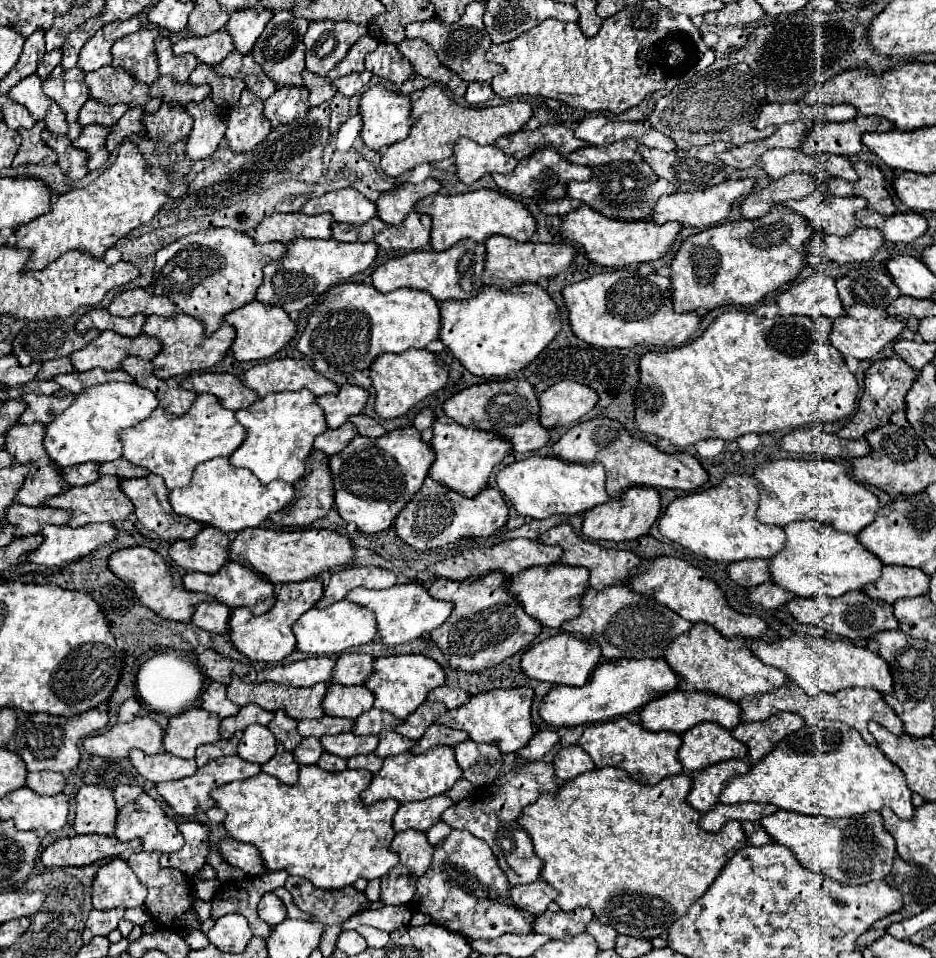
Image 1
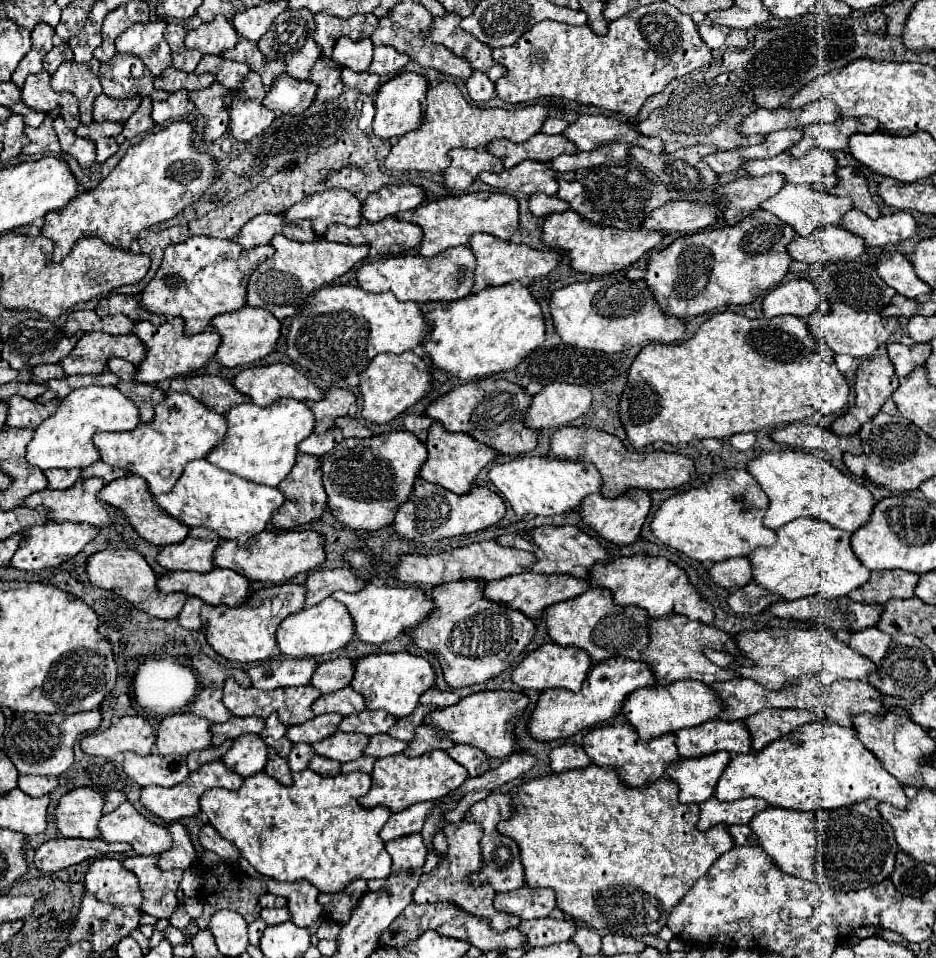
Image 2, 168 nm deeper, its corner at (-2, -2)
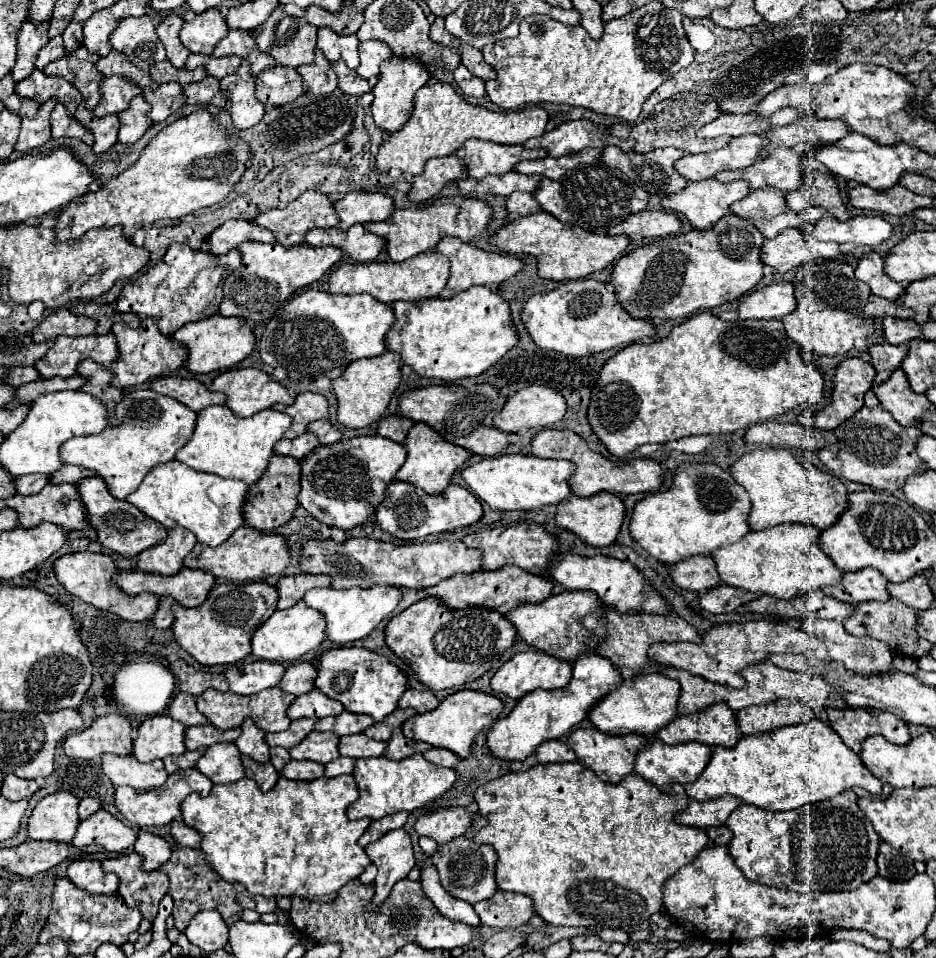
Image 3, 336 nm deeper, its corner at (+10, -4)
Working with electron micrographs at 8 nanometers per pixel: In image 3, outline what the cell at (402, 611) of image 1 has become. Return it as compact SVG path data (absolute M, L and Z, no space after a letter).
M372 586L366 590L350 588L350 590L334 590L334 588L314 588L312 592L306 592L304 602L310 608L316 608L324 612L326 624L328 624L328 640L336 644L348 644L354 640L366 638L402 600L402 590L396 586Z

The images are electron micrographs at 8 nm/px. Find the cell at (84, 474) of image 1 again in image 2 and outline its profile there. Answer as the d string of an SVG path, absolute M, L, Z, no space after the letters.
M46 470L44 476L48 478L48 488L52 490L66 490L70 488L76 480L80 480L80 470Z

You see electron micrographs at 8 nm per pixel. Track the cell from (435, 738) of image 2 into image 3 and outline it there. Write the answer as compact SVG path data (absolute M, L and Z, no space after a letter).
M396 728L396 732L392 734L392 740L388 742L388 748L384 752L386 758L390 760L402 760L402 758L408 758L416 752L426 752L430 746L424 744L424 742L416 742L416 740L408 740L404 734L402 734L402 728Z

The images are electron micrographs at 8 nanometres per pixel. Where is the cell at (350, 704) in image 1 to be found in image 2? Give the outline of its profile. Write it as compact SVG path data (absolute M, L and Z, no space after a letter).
M350 686L342 688L338 692L332 692L328 696L320 696L314 704L312 704L312 712L314 714L328 714L328 712L336 712L340 716L348 716L352 712L362 712L364 706L364 698L354 692Z

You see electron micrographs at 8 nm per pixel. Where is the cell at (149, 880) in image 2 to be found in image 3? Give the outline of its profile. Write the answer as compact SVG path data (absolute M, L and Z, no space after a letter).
M136 852L108 858L102 862L102 868L120 878L118 894L126 906L140 910L140 914L152 922L158 914L162 896L168 892L168 876L160 870L144 872L142 856Z

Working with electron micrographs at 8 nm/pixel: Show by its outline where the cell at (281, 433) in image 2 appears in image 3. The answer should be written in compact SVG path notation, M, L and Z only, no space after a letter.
M208 406L198 412L198 422L192 440L178 452L176 460L186 466L218 474L222 478L236 478L250 486L262 478L274 456L274 444L284 438L284 432L292 426L292 418L286 412L262 410L250 418L240 418L228 410L228 406Z

